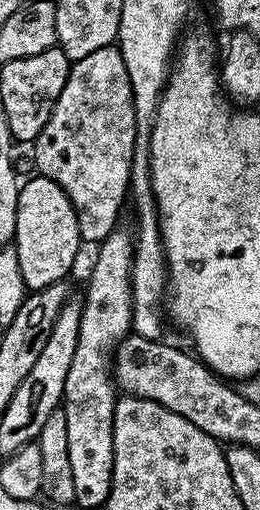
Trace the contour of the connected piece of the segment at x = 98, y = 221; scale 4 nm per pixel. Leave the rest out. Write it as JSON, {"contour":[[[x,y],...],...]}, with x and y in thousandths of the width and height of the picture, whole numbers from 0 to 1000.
{"contour":[[[435,86],[408,94],[377,94],[377,102],[346,102],[346,110],[315,110],[315,118],[277,124],[262,155],[254,157],[254,173],[238,173],[238,188],[223,188],[223,196],[208,204],[208,220],[192,220],[192,235],[177,235],[177,251],[162,251],[162,259],[138,269],[131,280],[138,325],[154,331],[142,335],[165,347],[208,353],[208,361],[223,361],[223,369],[238,369],[238,376],[254,376],[254,384],[300,424],[312,476],[338,478],[338,475],[358,475],[358,478],[381,478],[396,475],[423,453],[450,449],[458,435],[446,433],[462,427],[462,410],[477,404],[477,386],[485,392],[500,380],[504,318],[519,288],[523,214],[515,212],[515,188],[508,186],[508,167],[500,165],[500,141],[485,141],[485,118],[469,118],[469,102],[458,88]]]}

